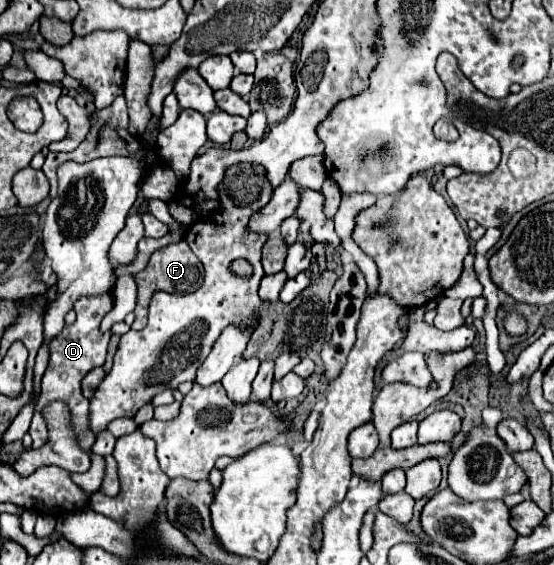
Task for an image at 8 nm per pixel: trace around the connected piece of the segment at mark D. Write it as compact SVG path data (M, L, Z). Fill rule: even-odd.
M102 294L102 296L88 296L80 298L74 304L76 312L76 322L72 326L66 326L52 342L50 342L50 364L46 368L46 374L42 378L42 396L36 404L36 412L30 424L30 436L32 436L32 448L42 448L48 440L48 426L44 424L44 404L50 404L52 400L64 400L68 404L68 410L71 412L71 424L77 436L77 441L86 452L92 450L95 443L95 435L89 427L89 400L82 396L80 390L80 380L88 370L94 366L102 366L106 358L106 348L110 340L110 332L100 334L98 326L100 320L104 318L106 312L110 312L114 306L114 296L112 294Z

